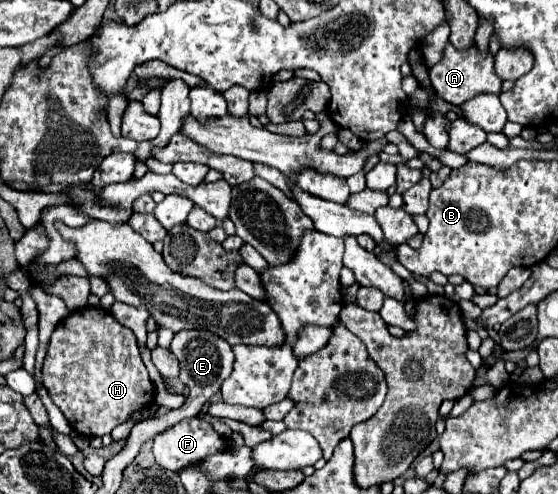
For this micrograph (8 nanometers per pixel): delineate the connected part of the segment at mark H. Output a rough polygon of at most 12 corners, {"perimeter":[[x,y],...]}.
{"perimeter":[[109,311],[57,325],[43,385],[81,437],[155,401]]}

